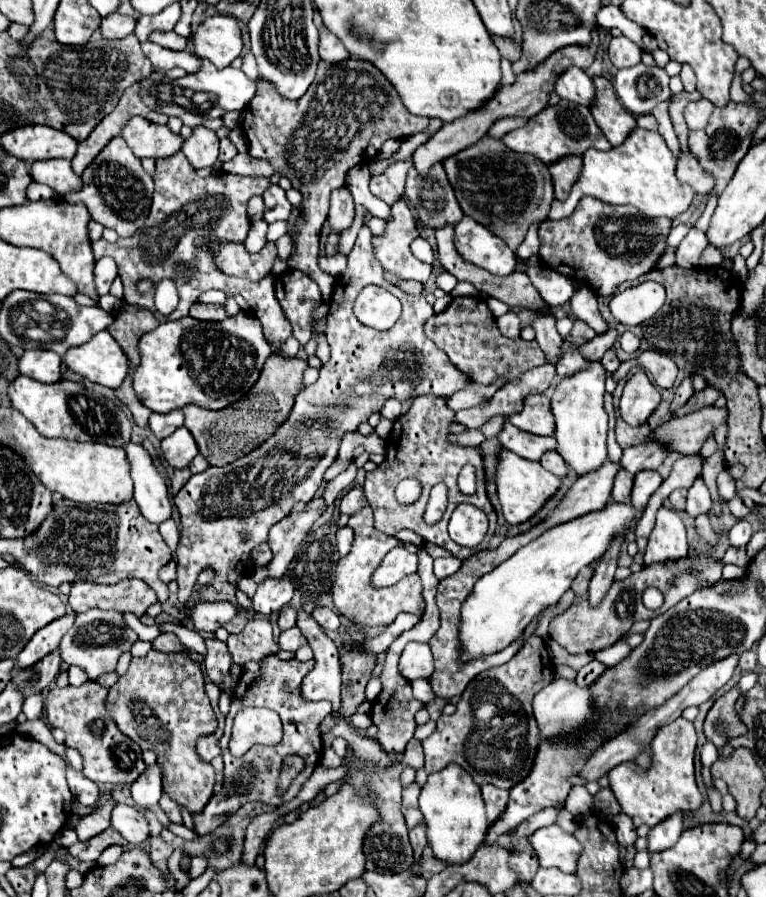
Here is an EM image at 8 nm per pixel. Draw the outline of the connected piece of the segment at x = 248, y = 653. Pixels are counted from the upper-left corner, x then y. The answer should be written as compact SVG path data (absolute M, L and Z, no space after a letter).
M259 617L249 621L241 633L231 634L227 647L233 663L240 666L245 665L247 659L263 659L263 655L277 651L277 643L273 641L271 633L271 623Z

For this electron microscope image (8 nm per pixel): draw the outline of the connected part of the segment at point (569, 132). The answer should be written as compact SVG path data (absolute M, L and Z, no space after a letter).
M561 101L555 107L543 109L539 115L531 117L525 127L519 127L519 129L507 133L503 137L503 143L511 151L537 157L545 165L557 163L563 157L583 155L591 147L593 149L599 149L599 151L609 151L611 149L611 143L607 141L607 137L603 135L603 131L595 123L595 119L593 119L593 115L591 115L591 111L587 107L579 107L579 105L571 103L571 113L565 113L567 109L569 109L569 103L567 101Z

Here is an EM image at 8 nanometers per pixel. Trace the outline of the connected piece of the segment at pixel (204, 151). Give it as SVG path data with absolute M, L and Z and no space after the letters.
M195 127L193 135L183 145L183 153L195 169L213 167L219 153L219 139L215 131L205 127Z

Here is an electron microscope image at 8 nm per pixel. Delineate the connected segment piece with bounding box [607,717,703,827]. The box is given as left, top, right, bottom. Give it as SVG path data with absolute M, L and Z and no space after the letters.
M679 717L677 721L661 727L651 741L653 749L653 763L649 771L643 771L635 763L621 763L611 771L609 783L611 791L615 793L621 811L633 819L633 825L647 825L655 827L663 819L671 817L677 811L697 811L703 803L703 795L697 789L695 773L693 773L693 753L697 745L695 727L691 721Z

